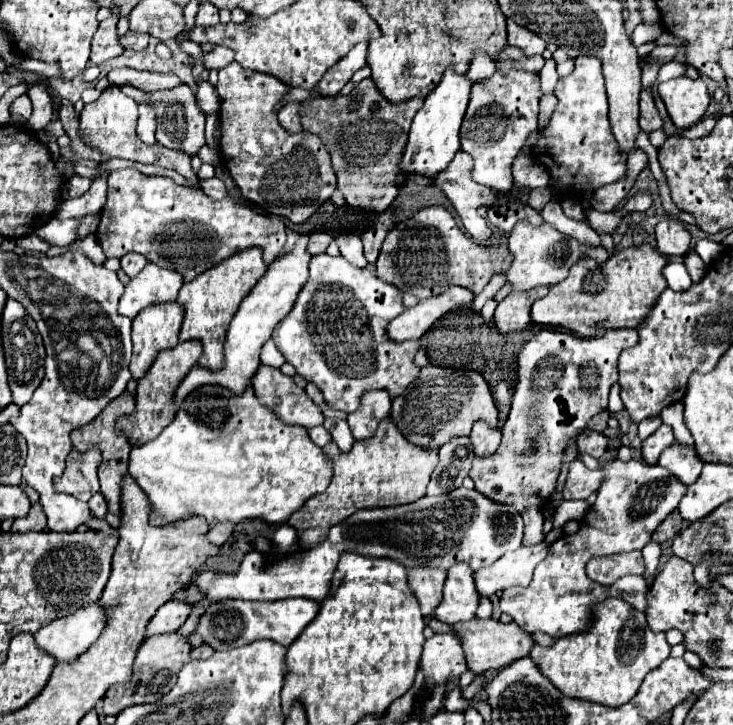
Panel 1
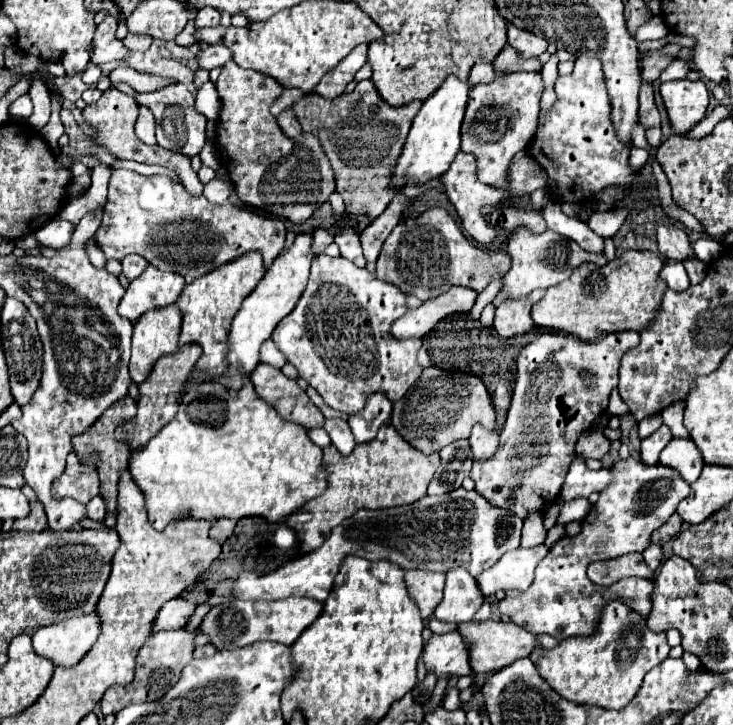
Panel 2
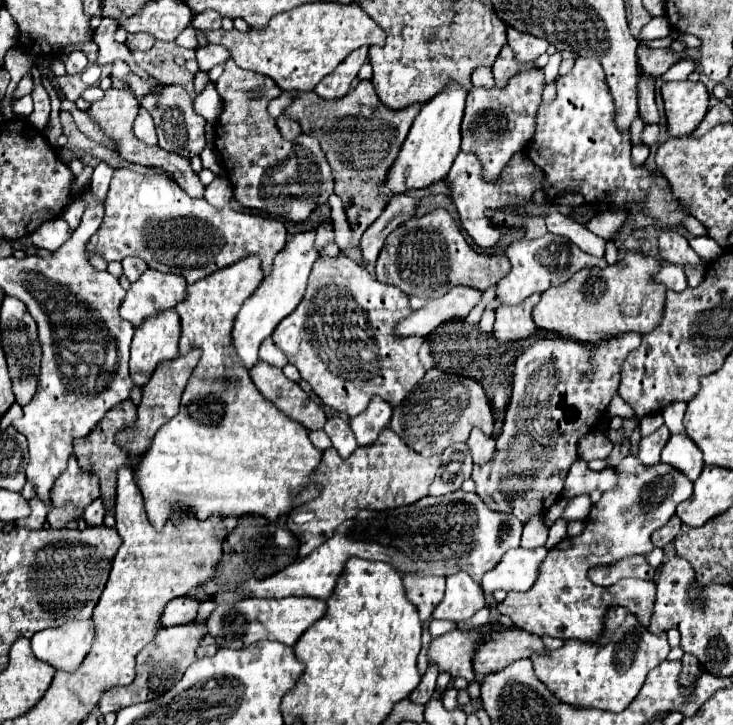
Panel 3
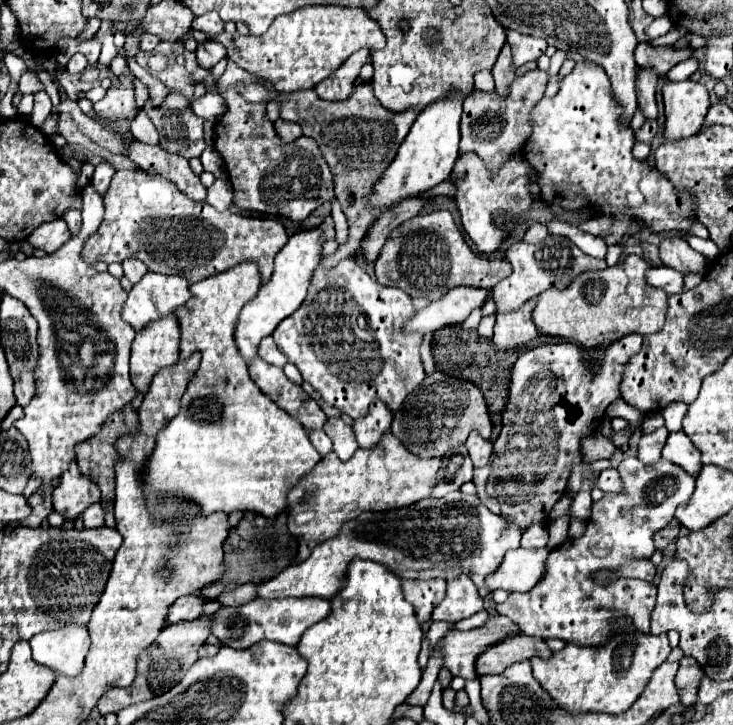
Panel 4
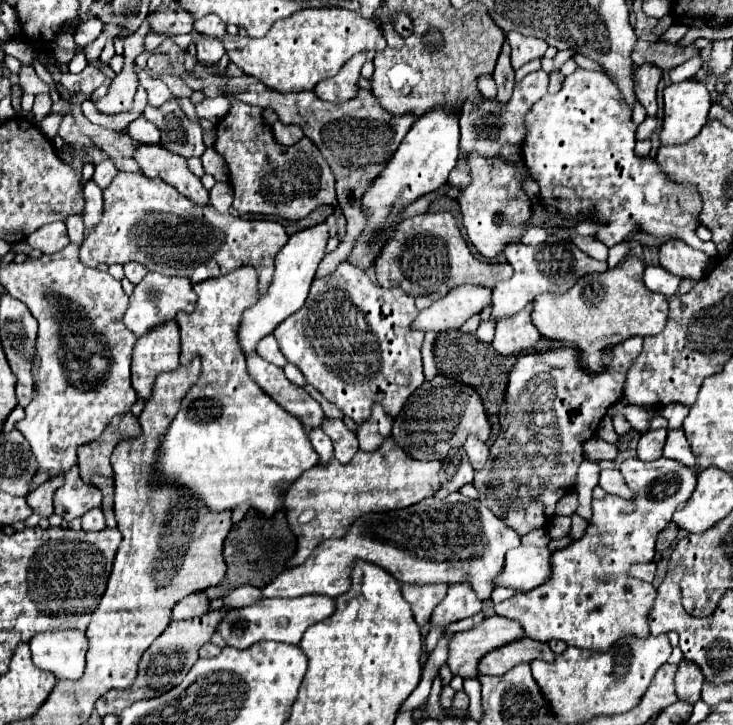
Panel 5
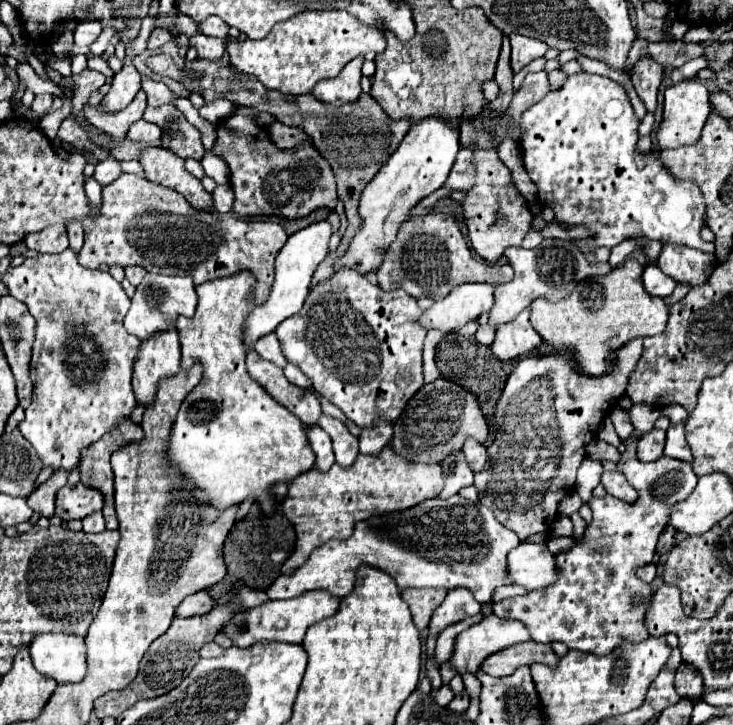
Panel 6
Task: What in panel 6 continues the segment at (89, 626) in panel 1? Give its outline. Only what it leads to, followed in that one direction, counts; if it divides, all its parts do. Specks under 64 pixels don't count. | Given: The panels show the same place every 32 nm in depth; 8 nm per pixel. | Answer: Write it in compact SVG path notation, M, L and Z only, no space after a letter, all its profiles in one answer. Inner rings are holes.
M40 634L30 646L36 670L56 684L80 682L86 676L84 638L70 634Z

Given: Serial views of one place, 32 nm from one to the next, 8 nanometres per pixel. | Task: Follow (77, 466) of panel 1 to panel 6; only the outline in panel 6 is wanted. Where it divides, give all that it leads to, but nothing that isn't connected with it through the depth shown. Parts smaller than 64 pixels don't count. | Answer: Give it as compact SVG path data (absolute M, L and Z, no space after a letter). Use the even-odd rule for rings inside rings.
M72 470L68 484L56 494L56 516L62 520L82 520L94 512L100 512L104 506L102 494L90 490L80 482L78 470Z

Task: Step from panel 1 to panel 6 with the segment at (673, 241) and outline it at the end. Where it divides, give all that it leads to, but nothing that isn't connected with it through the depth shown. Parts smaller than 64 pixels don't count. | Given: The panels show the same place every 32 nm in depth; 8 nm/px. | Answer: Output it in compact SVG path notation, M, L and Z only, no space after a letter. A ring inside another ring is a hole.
M664 246L658 258L658 268L678 284L688 284L694 288L708 282L714 270L714 256L686 246Z

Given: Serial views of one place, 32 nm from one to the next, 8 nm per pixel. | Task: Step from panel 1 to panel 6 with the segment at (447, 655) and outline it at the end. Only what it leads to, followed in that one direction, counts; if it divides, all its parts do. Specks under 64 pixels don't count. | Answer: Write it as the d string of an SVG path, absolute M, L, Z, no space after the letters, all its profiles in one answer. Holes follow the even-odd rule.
M490 614L456 638L454 656L450 664L456 668L458 674L466 670L476 674L480 662L484 662L488 656L508 646L530 640L532 640L530 632L522 622L512 618L498 618L496 614Z

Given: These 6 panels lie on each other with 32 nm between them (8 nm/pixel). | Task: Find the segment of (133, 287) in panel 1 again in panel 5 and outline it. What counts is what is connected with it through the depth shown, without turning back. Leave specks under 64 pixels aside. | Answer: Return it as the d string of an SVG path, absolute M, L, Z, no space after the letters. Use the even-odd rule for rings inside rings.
M148 272L148 274L142 278L142 282L134 288L134 294L130 296L130 306L128 306L128 310L126 310L124 324L126 324L126 328L128 328L130 332L134 332L136 336L144 336L144 334L148 334L152 328L174 320L178 312L192 314L192 312L194 312L194 304L196 304L196 294L194 294L194 290L192 290L190 278L164 276L164 274Z

